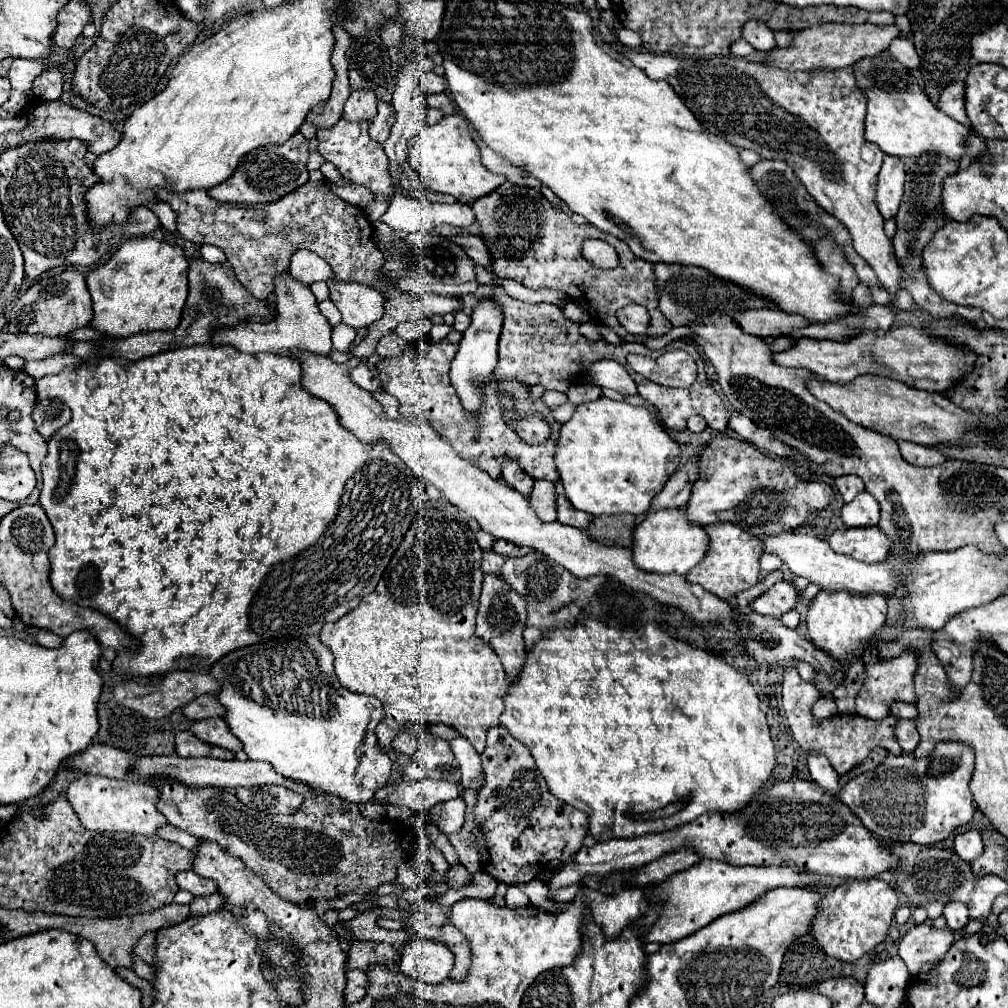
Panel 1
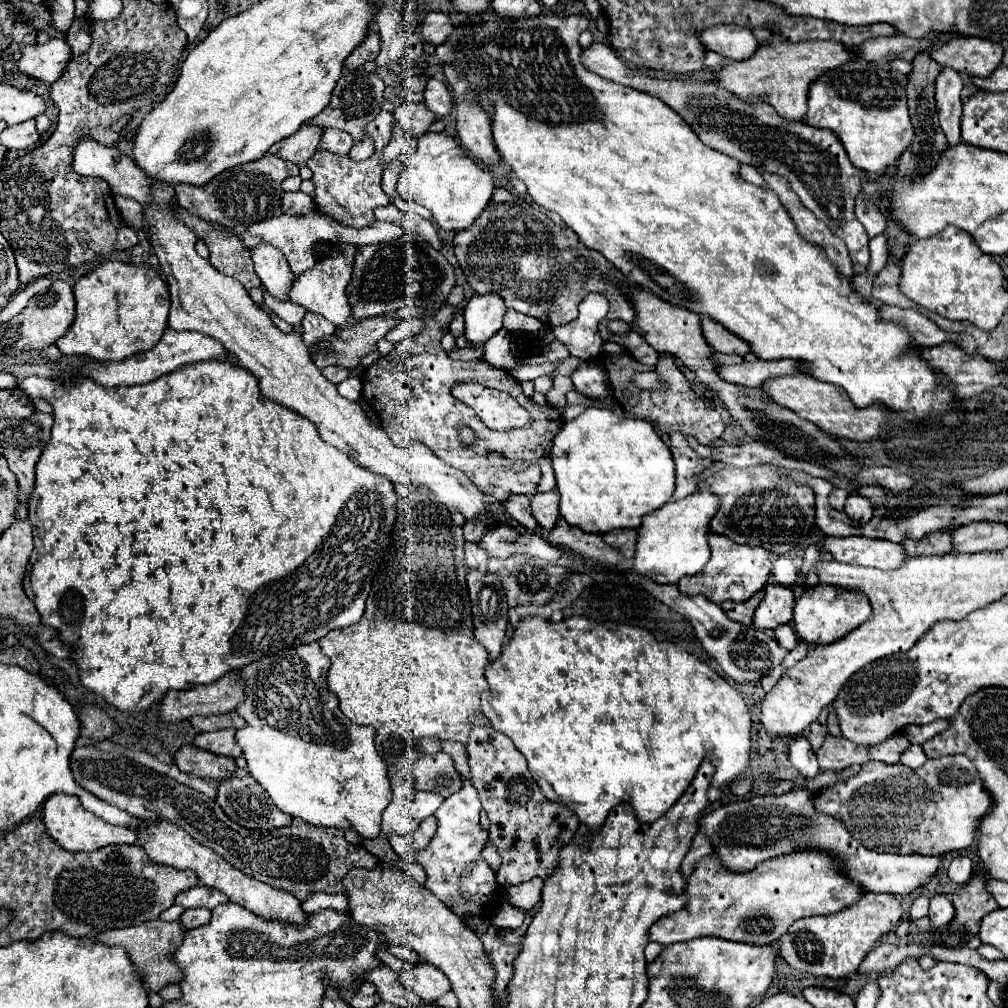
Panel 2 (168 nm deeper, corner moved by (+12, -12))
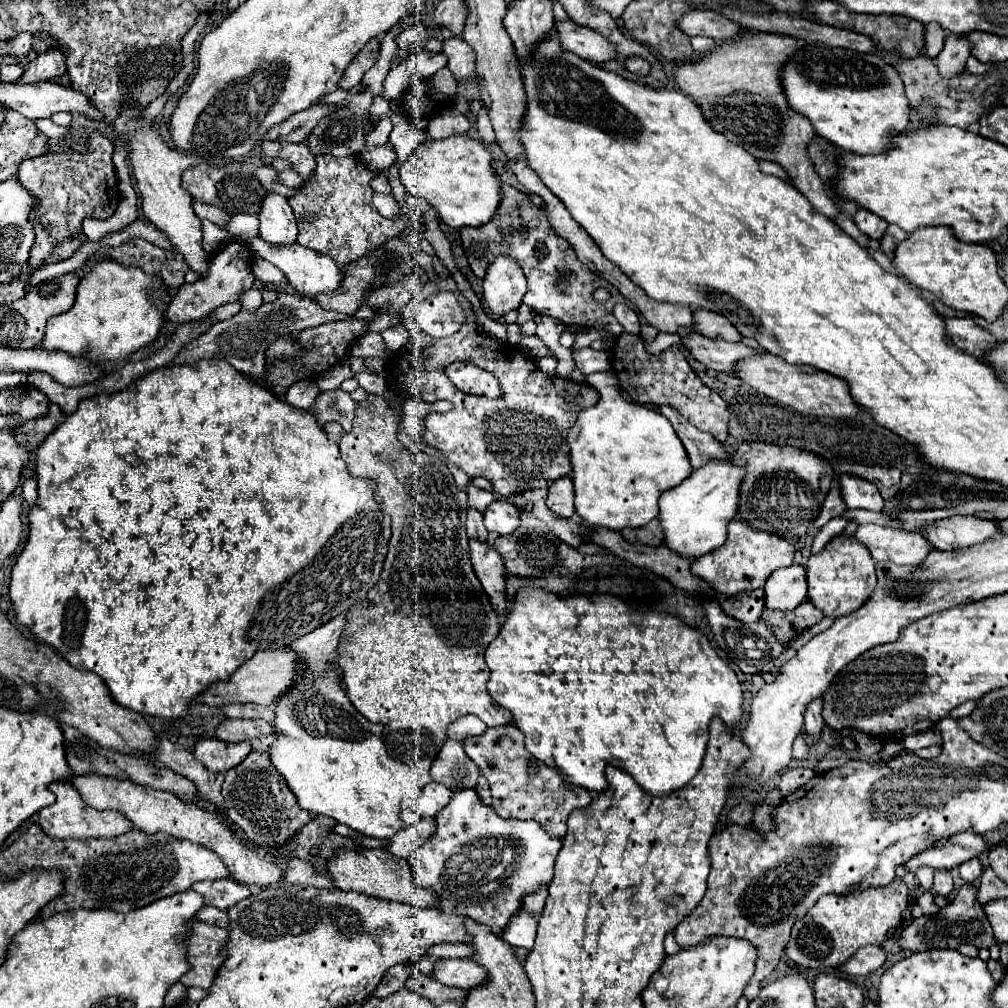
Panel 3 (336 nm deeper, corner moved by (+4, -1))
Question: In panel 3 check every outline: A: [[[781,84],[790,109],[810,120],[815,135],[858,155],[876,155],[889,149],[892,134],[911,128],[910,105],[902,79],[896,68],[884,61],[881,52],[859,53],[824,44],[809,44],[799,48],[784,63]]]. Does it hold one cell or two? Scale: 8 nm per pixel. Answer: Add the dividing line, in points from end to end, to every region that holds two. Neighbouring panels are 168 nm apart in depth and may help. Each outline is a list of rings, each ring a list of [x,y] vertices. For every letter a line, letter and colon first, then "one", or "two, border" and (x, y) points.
A: one

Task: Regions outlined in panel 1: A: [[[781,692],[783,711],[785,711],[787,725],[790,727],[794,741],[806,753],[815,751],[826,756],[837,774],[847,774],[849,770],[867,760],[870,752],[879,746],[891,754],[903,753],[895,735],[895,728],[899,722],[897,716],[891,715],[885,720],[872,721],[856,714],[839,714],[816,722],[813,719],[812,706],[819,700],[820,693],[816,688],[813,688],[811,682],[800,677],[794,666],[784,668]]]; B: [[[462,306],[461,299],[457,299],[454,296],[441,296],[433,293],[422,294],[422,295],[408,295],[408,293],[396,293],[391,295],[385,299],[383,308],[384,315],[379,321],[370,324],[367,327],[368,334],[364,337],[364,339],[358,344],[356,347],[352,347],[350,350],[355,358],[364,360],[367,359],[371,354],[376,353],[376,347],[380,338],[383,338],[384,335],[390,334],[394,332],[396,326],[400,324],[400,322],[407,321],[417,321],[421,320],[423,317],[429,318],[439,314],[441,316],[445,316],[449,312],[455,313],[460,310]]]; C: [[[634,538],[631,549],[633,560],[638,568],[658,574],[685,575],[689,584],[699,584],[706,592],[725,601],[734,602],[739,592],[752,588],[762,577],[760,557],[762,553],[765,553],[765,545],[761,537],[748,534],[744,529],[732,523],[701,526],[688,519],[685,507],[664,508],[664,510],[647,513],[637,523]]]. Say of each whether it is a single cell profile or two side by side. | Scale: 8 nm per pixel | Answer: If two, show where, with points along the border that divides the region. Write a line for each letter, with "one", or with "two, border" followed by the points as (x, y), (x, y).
A: one
B: one
C: two, border (705, 527), (705, 532), (708, 536), (707, 551), (703, 558), (685, 575)

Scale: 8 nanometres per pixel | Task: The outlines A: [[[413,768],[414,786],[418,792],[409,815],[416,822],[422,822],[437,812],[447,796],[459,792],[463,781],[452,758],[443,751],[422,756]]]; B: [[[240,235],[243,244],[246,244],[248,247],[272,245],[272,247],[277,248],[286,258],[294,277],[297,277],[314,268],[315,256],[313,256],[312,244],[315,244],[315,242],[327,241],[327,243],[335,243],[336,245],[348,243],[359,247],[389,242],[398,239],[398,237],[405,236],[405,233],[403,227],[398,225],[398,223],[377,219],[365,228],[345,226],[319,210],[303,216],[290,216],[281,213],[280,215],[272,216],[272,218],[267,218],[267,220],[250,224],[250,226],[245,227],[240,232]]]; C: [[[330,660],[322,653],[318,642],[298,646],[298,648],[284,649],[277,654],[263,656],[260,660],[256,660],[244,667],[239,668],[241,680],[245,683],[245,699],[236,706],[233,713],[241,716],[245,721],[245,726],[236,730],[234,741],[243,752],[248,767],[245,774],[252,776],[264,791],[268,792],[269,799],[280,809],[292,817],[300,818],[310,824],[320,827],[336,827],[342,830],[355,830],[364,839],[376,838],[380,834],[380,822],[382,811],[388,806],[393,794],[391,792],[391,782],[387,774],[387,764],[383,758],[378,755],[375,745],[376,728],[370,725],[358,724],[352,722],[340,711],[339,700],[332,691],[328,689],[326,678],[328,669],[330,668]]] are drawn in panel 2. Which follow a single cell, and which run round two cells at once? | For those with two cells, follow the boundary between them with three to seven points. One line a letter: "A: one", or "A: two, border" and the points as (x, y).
A: two, border (418, 791), (433, 791), (439, 793), (444, 798)
B: one
C: one

